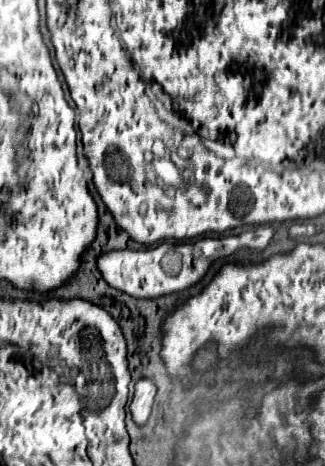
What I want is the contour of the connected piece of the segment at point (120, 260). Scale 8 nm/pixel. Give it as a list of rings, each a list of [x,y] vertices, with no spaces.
[[[261,225],[250,228],[238,236],[222,236],[222,238],[200,238],[194,244],[160,244],[152,250],[116,250],[98,258],[98,268],[104,280],[134,298],[158,298],[166,294],[182,292],[194,284],[198,284],[212,264],[220,258],[228,258],[238,250],[250,248],[254,252],[264,252],[272,242],[275,228],[272,225]]]

